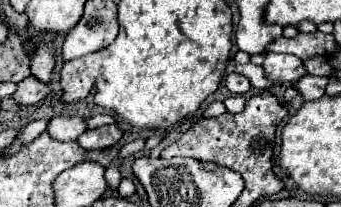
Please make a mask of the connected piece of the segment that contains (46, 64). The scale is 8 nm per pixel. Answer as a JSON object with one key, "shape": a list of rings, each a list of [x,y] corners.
{"shape":[[[41,44],[41,48],[37,48],[33,62],[31,62],[31,74],[35,78],[39,78],[41,82],[49,82],[51,80],[51,68],[53,68],[53,48],[47,44]]]}

